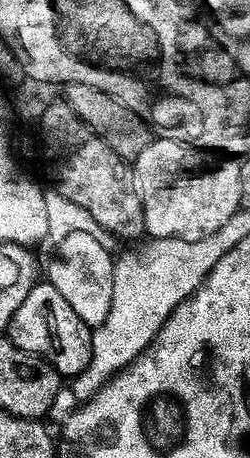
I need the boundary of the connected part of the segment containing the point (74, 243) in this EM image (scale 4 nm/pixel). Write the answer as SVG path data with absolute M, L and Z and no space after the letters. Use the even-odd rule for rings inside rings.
M72 232L68 236L57 239L54 255L50 258L50 267L45 267L45 277L52 284L52 288L56 288L56 292L60 292L60 296L64 296L64 300L68 300L68 305L76 311L76 316L80 316L80 320L84 320L87 326L93 328L99 326L104 320L104 316L108 314L108 308L112 302L112 276L114 275L115 255L104 244L100 244L100 240L96 240L96 236L88 236L88 232Z

